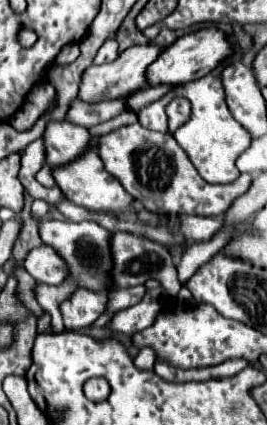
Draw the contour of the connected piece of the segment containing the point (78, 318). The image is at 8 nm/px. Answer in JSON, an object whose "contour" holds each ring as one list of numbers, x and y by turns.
{"contour":[[79,289,75,291,75,295,69,295,69,299,65,299,59,305,59,311,63,315,65,327,81,329,91,325,97,317,101,317,107,311,107,303,109,303,109,297,105,293]]}

